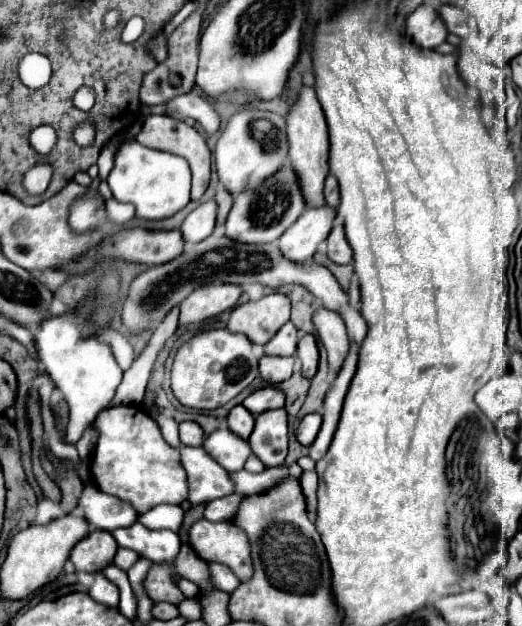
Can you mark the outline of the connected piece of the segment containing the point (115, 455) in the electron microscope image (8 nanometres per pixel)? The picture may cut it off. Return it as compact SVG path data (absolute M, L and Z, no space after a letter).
M138 404L114 406L102 410L94 428L98 440L90 458L90 478L98 490L116 496L142 514L158 504L182 504L188 498L188 482L180 464L178 448L172 448L154 422L154 418Z

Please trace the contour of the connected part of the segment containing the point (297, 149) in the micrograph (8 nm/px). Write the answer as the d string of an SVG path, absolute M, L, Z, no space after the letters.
M304 86L300 92L298 102L294 104L294 108L290 110L288 118L288 144L290 144L290 164L296 170L296 176L300 178L300 188L304 190L304 198L308 198L308 208L318 208L324 206L324 180L328 176L328 150L330 150L330 142L328 142L328 126L326 126L326 118L322 112L322 106L316 98L314 88Z

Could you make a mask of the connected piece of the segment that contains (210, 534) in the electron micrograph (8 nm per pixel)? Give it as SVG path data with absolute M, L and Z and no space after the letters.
M198 520L190 528L190 546L202 560L226 564L240 580L252 576L248 538L230 522Z

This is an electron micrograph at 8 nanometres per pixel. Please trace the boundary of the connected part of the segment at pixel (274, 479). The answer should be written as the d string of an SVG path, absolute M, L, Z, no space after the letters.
M266 468L260 474L240 470L240 472L230 472L228 476L232 476L232 480L236 482L236 494L242 494L242 496L260 494L272 488L274 484L278 484L278 468Z

